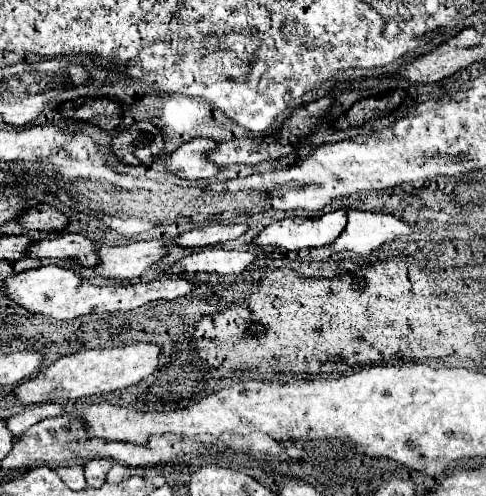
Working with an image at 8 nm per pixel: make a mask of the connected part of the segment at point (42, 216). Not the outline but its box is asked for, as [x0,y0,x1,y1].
[19,203,69,231]

